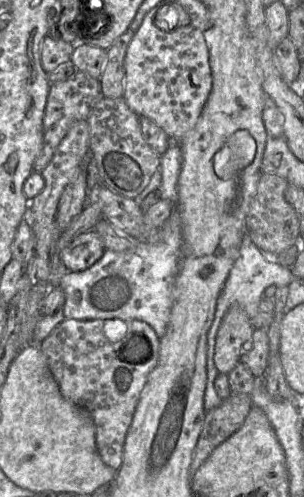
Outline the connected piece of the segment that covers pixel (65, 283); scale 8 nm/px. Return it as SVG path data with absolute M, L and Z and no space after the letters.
M177 204L160 228L160 239L153 243L134 243L123 252L105 250L91 267L79 272L64 271L59 286L65 294L65 319L137 319L149 324L159 339L166 333L172 303L174 279L183 243Z

